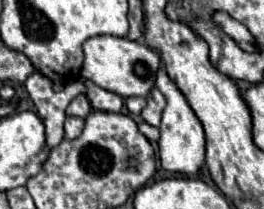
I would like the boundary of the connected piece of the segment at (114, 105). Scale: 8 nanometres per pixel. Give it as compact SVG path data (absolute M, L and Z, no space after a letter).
M80 76L80 80L86 84L86 96L88 96L88 100L90 100L90 104L92 104L94 110L120 112L120 108L122 108L124 102L122 102L122 98L120 98L118 94L108 92L108 90L96 86L94 82L90 82L90 80L86 80L86 78L82 78L82 76Z

